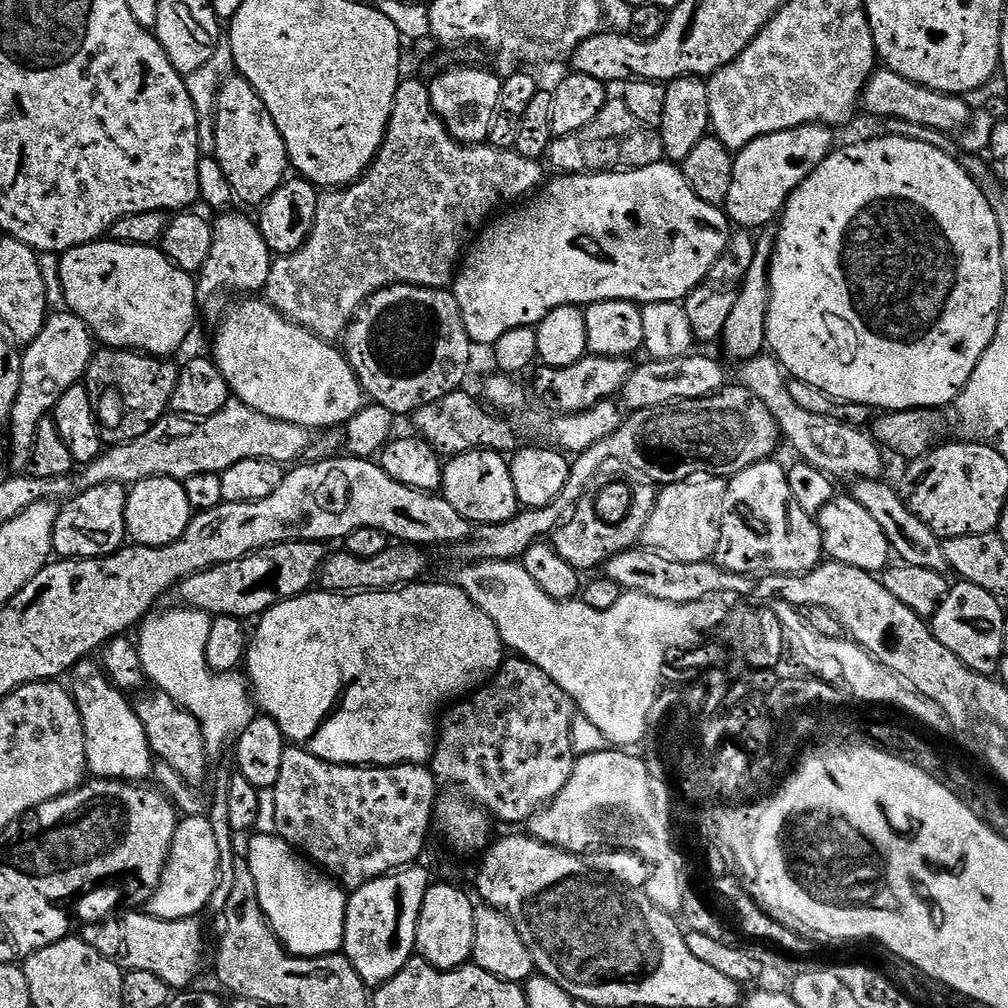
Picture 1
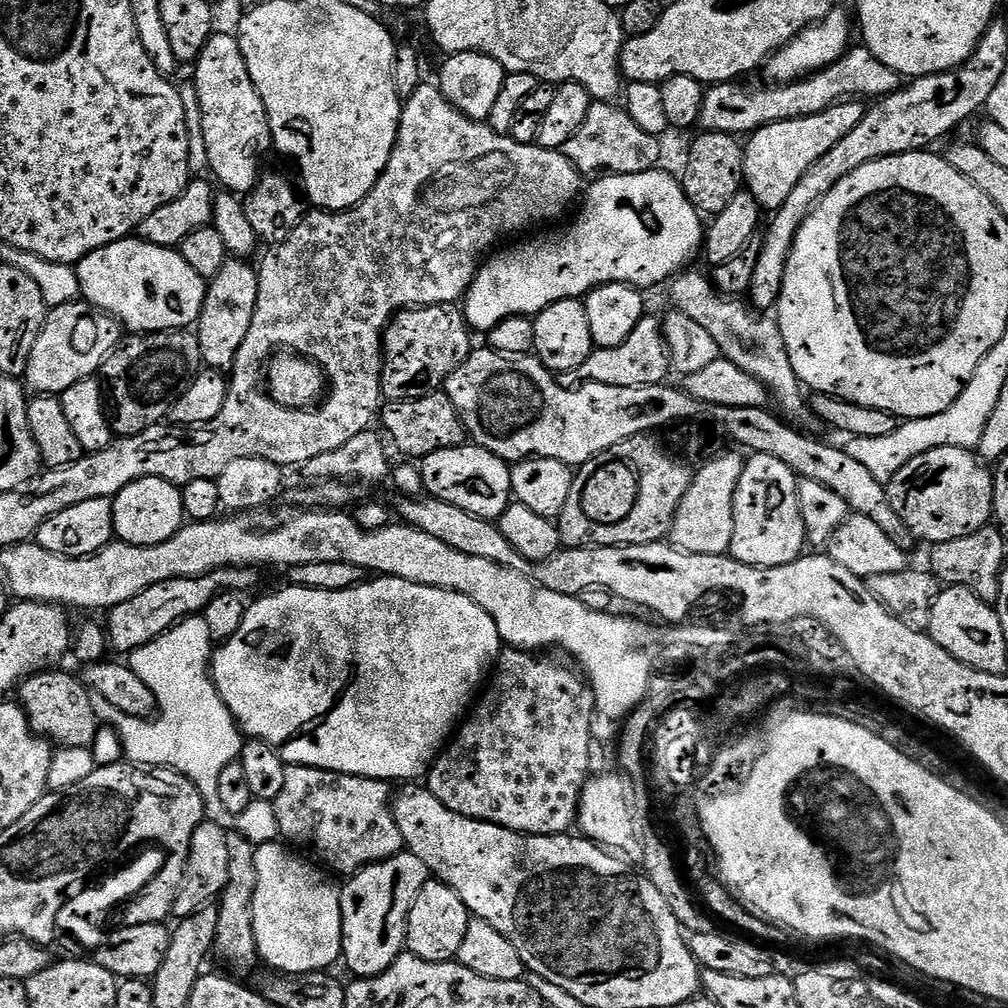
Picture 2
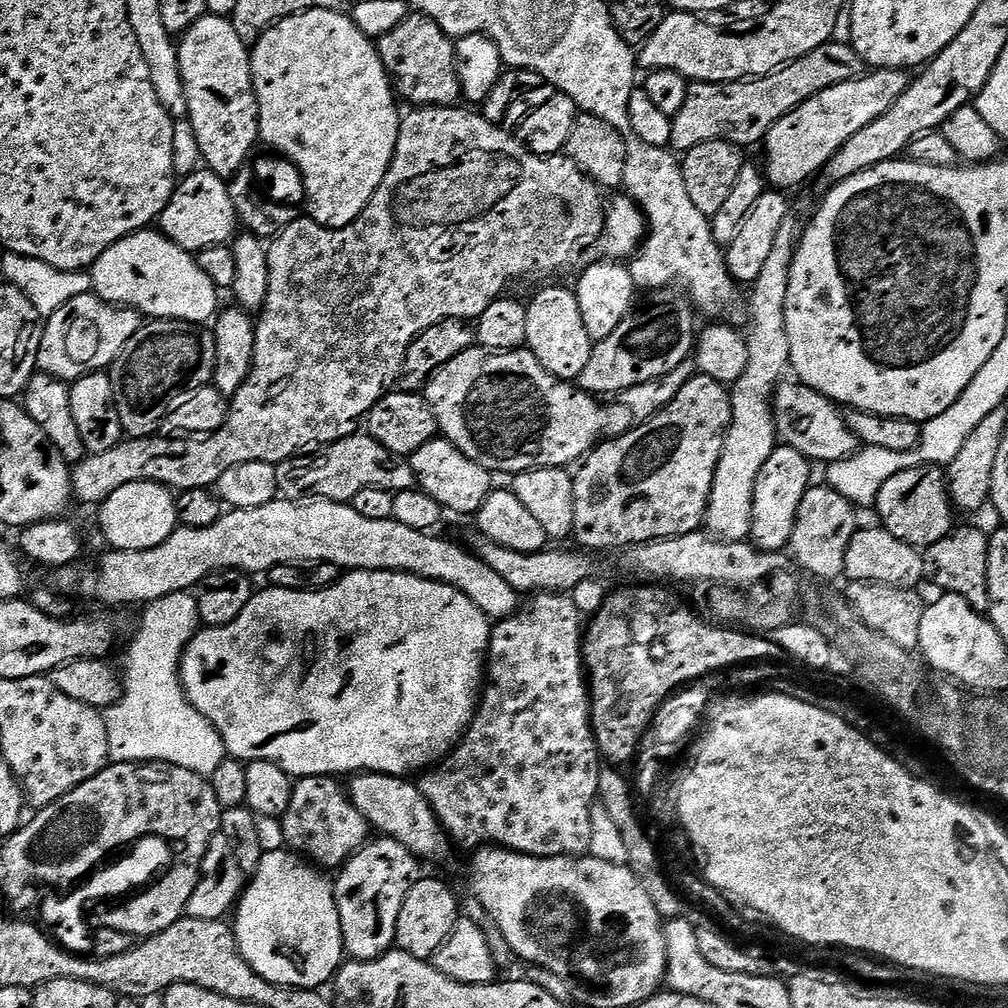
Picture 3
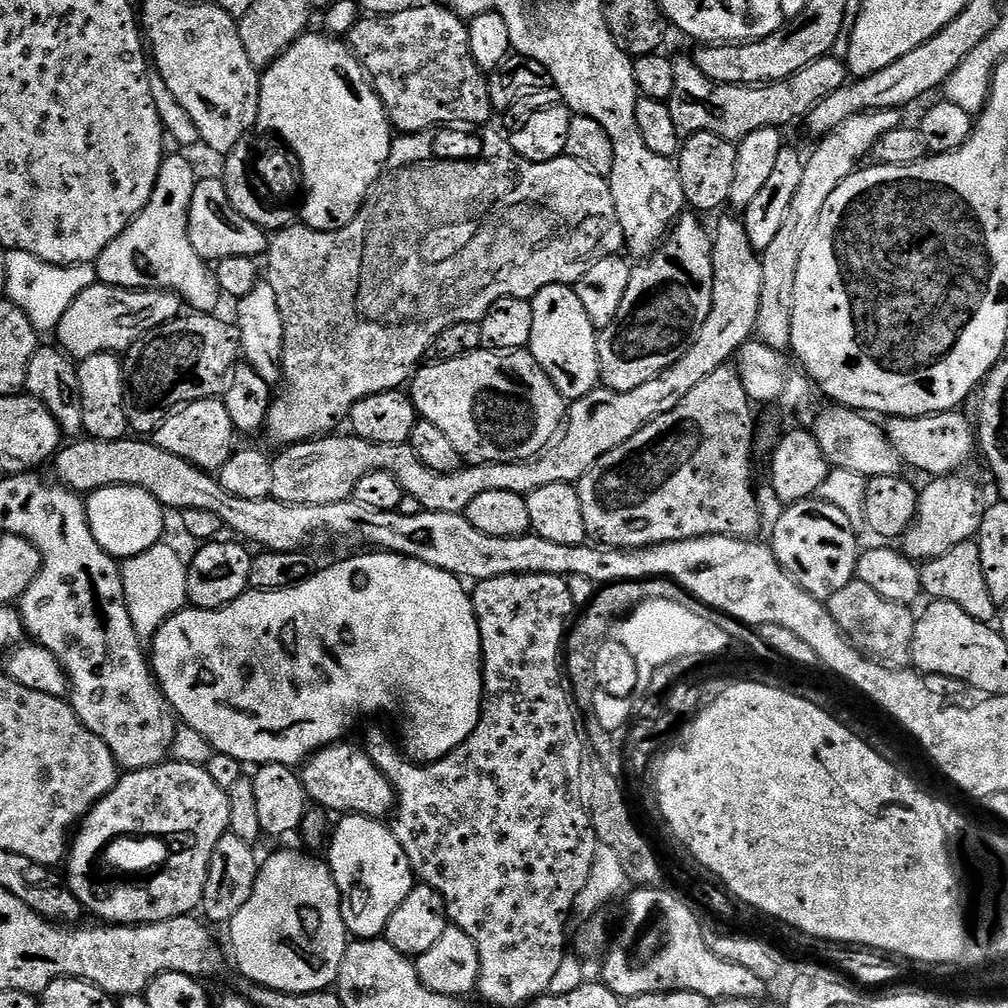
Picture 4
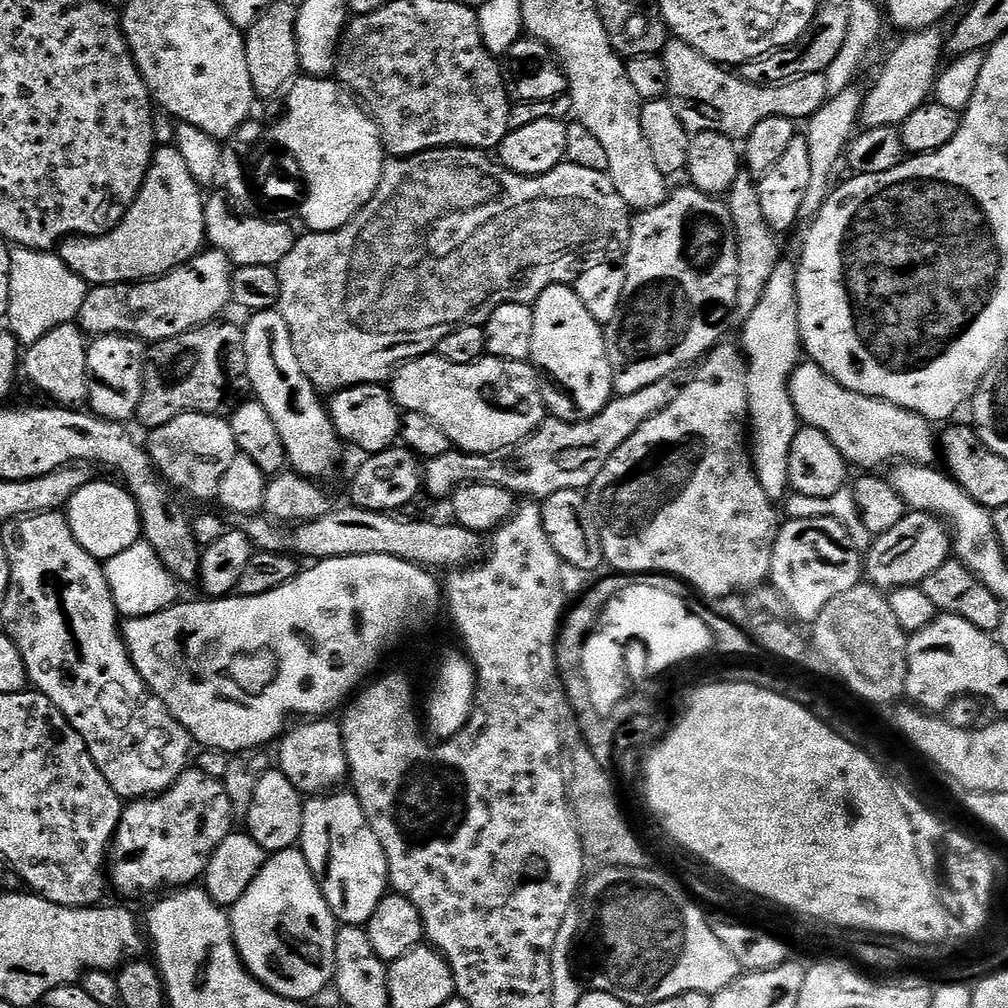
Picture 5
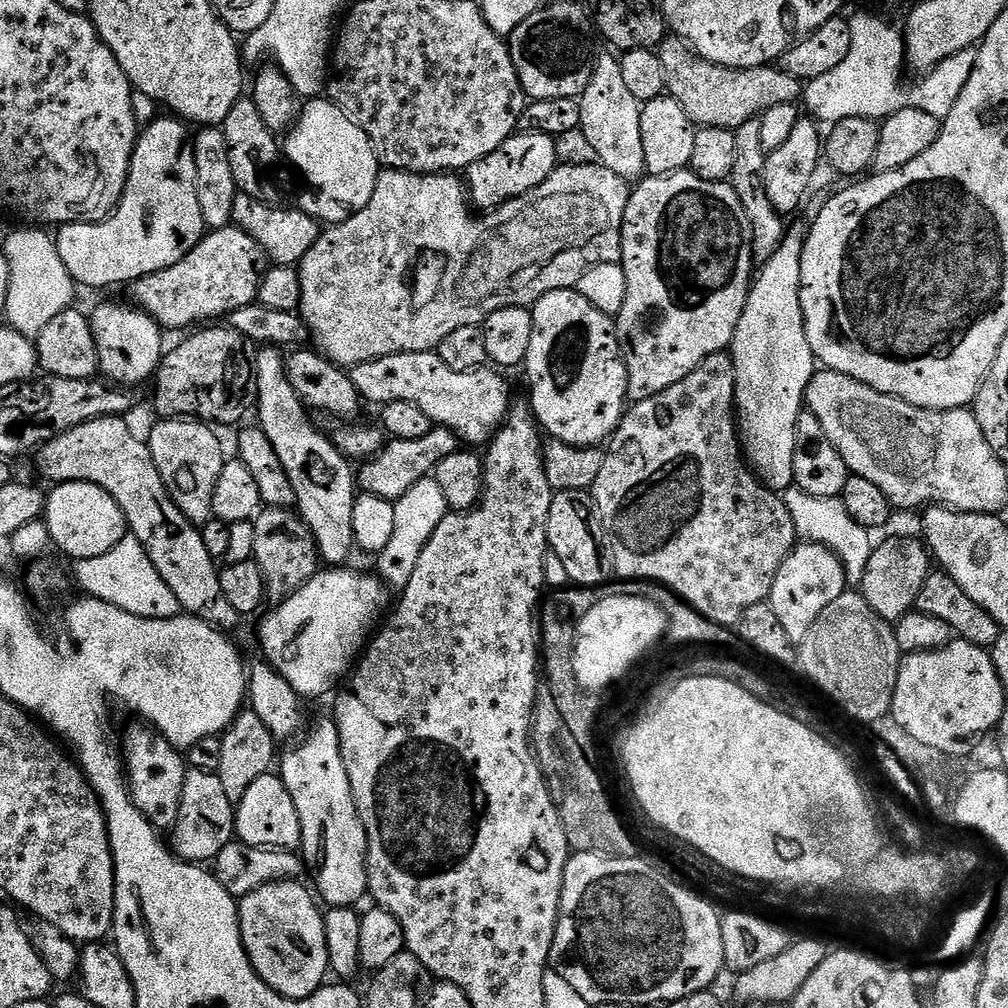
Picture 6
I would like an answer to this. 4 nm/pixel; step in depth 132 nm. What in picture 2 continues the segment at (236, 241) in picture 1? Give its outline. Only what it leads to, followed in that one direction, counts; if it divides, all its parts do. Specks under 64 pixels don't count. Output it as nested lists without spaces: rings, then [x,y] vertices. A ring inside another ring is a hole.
[[[229,258],[222,266],[222,270],[218,270],[218,274],[207,281],[204,305],[194,325],[194,334],[200,347],[200,359],[205,369],[227,373],[238,358],[238,346],[246,342],[246,333],[250,331],[250,318],[254,318],[254,306],[258,302],[258,272],[253,265],[251,268],[248,264],[251,263],[244,258]]]

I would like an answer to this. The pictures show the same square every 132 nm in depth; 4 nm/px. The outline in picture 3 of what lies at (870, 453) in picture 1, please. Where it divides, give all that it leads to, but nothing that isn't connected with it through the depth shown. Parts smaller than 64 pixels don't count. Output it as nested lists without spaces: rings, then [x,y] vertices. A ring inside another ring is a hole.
[[[629,135],[627,141],[622,188],[628,199],[642,209],[646,221],[646,239],[630,260],[637,289],[659,290],[679,286],[703,315],[705,312],[712,316],[708,318],[724,318],[736,300],[738,285],[728,272],[726,252],[714,238],[710,217],[694,206],[690,193],[686,191],[681,161],[668,148],[646,146],[646,142],[637,136]]]

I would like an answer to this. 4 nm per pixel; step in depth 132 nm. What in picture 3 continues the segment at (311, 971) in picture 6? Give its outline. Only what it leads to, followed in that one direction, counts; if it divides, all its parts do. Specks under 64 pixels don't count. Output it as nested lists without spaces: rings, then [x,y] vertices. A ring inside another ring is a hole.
[[[291,850],[284,852],[265,851],[262,862],[258,862],[258,870],[247,881],[246,887],[238,901],[238,907],[235,909],[234,931],[236,940],[240,943],[240,952],[246,958],[246,962],[262,978],[266,978],[275,984],[281,984],[283,988],[315,988],[323,989],[324,983],[331,981],[336,973],[340,971],[341,964],[345,963],[346,953],[344,951],[344,939],[342,938],[342,922],[338,914],[336,905],[336,889],[331,879],[327,880],[325,873],[319,867],[313,866],[307,859],[301,858],[297,853]]]

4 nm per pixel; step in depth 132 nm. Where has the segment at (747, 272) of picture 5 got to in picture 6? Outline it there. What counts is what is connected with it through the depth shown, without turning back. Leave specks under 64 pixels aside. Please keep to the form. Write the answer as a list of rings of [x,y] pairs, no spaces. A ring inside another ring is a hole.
[[[759,119],[746,122],[735,130],[734,170],[730,183],[734,194],[738,194],[738,202],[742,202],[742,210],[746,210],[746,218],[750,218],[752,227],[752,258],[757,265],[770,262],[774,258],[774,250],[784,241],[786,231],[785,217],[770,202],[766,194],[766,158],[768,153],[762,150],[762,126]]]

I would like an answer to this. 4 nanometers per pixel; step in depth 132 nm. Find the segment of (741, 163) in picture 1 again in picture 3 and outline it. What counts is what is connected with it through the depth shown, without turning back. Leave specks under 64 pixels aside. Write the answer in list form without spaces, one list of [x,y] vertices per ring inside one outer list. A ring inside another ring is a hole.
[[[882,68],[871,74],[842,82],[842,86],[830,86],[830,90],[822,90],[822,94],[814,94],[814,98],[802,102],[802,106],[786,114],[768,131],[762,141],[762,164],[766,169],[767,183],[773,189],[796,188],[806,183],[815,172],[823,173],[830,158],[834,158],[834,154],[842,150],[858,130],[870,126],[874,118],[882,118],[882,114],[902,98],[910,83],[909,73],[898,68]]]

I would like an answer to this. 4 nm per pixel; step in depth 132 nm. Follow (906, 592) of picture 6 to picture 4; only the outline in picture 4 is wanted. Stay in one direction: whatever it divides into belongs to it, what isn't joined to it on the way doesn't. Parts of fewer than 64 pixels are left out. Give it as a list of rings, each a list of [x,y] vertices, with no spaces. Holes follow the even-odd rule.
[[[953,474],[951,476],[938,476],[927,481],[925,488],[919,489],[918,495],[920,502],[916,507],[916,518],[912,525],[908,527],[907,532],[902,537],[902,551],[904,555],[909,556],[911,560],[923,562],[938,558],[940,554],[946,554],[946,550],[958,546],[958,542],[967,540],[976,540],[980,534],[986,499],[980,493],[980,488],[965,474]]]

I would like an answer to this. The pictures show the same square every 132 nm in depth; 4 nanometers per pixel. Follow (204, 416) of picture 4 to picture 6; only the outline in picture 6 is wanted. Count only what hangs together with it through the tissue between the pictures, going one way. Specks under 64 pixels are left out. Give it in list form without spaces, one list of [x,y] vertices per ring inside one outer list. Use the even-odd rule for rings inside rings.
[[[164,418],[156,423],[160,424],[154,425],[152,433],[146,436],[154,466],[158,466],[158,474],[162,474],[162,482],[182,514],[186,514],[191,524],[203,526],[213,519],[214,486],[218,486],[218,474],[222,474],[226,463],[224,448],[211,432],[213,429],[199,420]]]

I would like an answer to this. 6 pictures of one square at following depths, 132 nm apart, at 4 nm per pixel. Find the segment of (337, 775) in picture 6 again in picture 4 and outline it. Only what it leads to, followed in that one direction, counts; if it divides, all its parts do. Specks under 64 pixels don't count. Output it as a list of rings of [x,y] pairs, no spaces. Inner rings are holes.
[[[345,815],[337,819],[330,832],[330,843],[327,845],[326,863],[332,872],[334,882],[340,891],[340,909],[349,933],[358,940],[375,940],[383,937],[386,926],[390,922],[390,914],[406,902],[406,894],[414,886],[414,873],[410,866],[410,858],[406,858],[406,850],[398,842],[391,827],[387,823],[372,820],[368,816]]]

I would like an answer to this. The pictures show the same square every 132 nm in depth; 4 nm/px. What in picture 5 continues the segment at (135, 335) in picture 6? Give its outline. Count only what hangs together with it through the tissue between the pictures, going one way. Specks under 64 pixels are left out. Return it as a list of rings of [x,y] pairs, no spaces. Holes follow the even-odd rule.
[[[98,336],[88,346],[88,403],[87,407],[104,420],[113,420],[115,424],[131,421],[138,410],[138,402],[142,400],[144,385],[144,361],[146,359],[145,341],[134,336]]]

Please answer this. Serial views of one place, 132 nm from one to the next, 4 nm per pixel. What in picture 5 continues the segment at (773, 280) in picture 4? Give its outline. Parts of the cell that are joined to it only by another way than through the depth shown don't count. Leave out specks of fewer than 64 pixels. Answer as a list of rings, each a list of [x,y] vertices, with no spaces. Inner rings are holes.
[[[933,26],[931,28],[922,28],[918,32],[907,33],[903,38],[904,41],[893,50],[888,56],[888,61],[884,64],[884,69],[880,72],[880,77],[876,80],[876,85],[872,88],[872,93],[865,95],[863,97],[862,103],[860,105],[860,119],[859,123],[863,125],[864,128],[894,128],[904,123],[906,118],[910,118],[910,114],[914,114],[914,110],[918,110],[924,104],[929,103],[930,97],[933,95],[934,89],[936,87],[936,82],[938,79],[938,73],[941,71],[942,63],[940,64],[940,59],[943,58],[944,52],[946,56],[946,36],[945,33],[940,33],[941,29],[939,27]]]

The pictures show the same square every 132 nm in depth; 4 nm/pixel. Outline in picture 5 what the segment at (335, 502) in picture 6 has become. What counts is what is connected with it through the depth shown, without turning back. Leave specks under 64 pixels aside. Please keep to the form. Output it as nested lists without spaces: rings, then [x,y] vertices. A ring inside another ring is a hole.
[[[279,310],[254,312],[243,325],[246,346],[246,370],[252,383],[250,392],[255,400],[266,406],[266,411],[278,430],[282,446],[286,446],[291,471],[307,476],[309,480],[325,482],[336,476],[336,467],[346,451],[321,393],[316,391],[304,373],[304,361],[294,354],[290,326]]]

